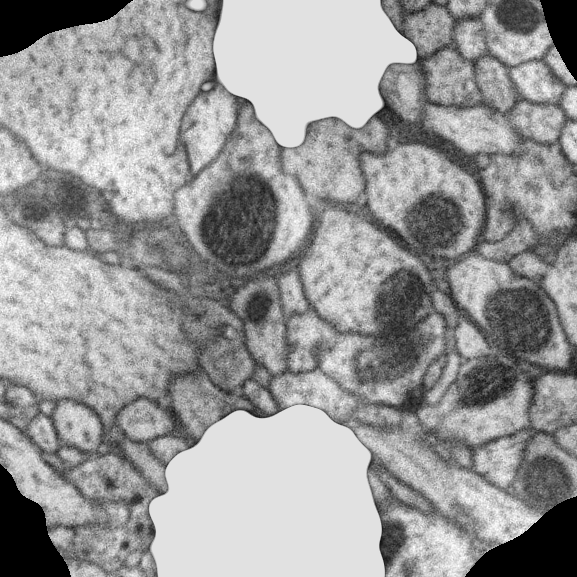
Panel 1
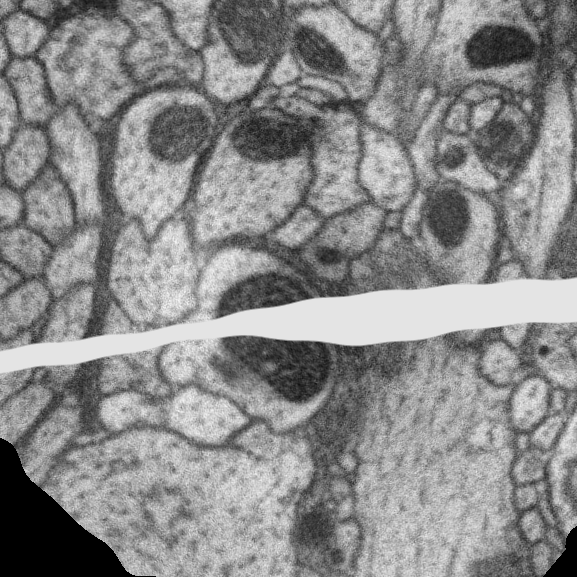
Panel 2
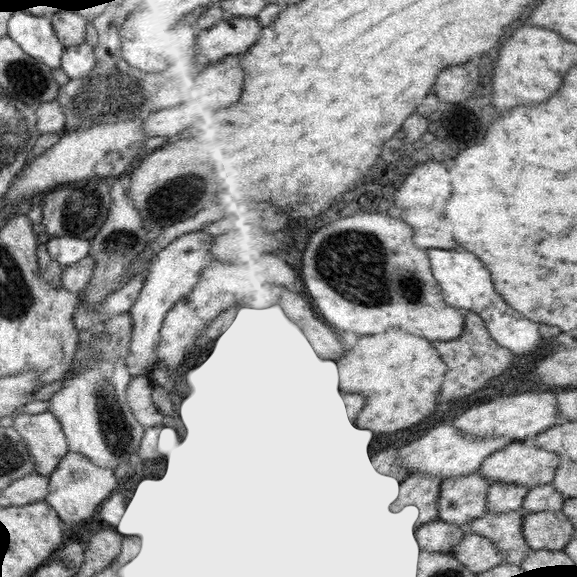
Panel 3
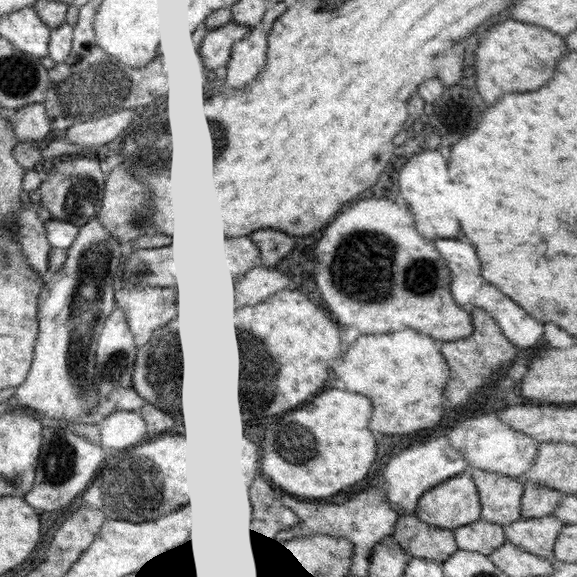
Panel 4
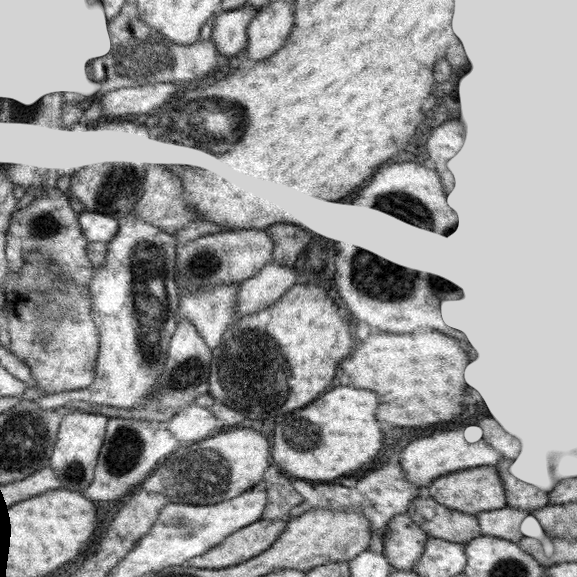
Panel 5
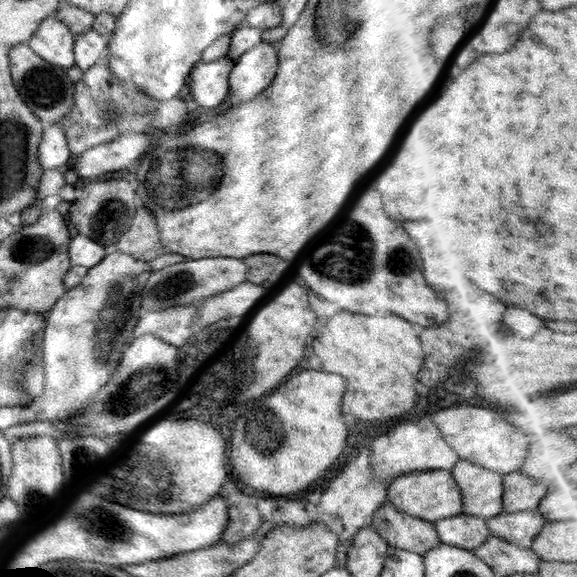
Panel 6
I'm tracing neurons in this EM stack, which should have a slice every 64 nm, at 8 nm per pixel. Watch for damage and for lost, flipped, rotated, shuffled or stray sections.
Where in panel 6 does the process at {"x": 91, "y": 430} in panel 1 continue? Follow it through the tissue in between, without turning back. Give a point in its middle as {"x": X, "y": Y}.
{"x": 208, "y": 81}

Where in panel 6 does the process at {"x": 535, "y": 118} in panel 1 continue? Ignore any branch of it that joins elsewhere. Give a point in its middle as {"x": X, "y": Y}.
{"x": 365, "y": 554}

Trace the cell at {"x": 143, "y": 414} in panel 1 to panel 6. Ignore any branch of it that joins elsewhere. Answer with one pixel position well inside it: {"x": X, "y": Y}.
{"x": 253, "y": 71}

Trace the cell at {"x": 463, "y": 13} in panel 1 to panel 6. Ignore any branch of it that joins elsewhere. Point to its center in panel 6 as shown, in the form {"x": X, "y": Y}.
{"x": 503, "y": 560}

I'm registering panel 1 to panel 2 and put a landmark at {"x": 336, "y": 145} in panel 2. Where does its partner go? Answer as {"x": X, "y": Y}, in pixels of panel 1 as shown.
{"x": 369, "y": 370}

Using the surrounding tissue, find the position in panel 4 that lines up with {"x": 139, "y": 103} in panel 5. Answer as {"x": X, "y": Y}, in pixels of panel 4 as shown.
{"x": 92, "y": 136}

